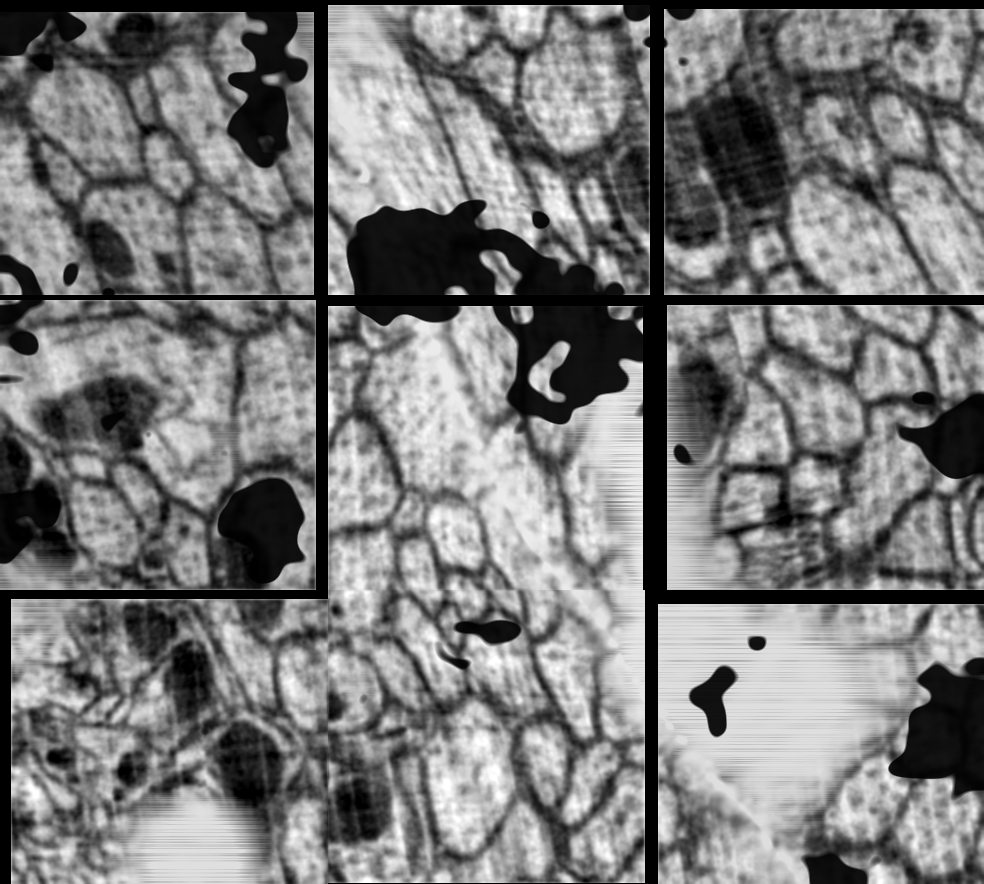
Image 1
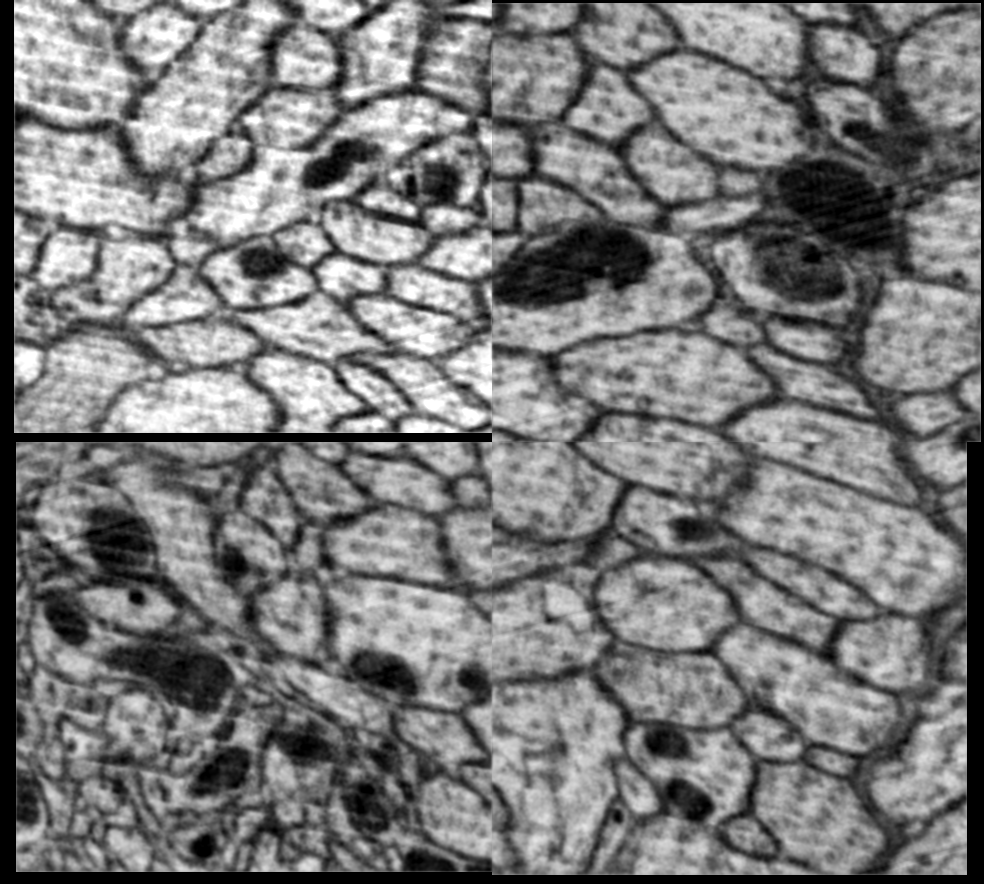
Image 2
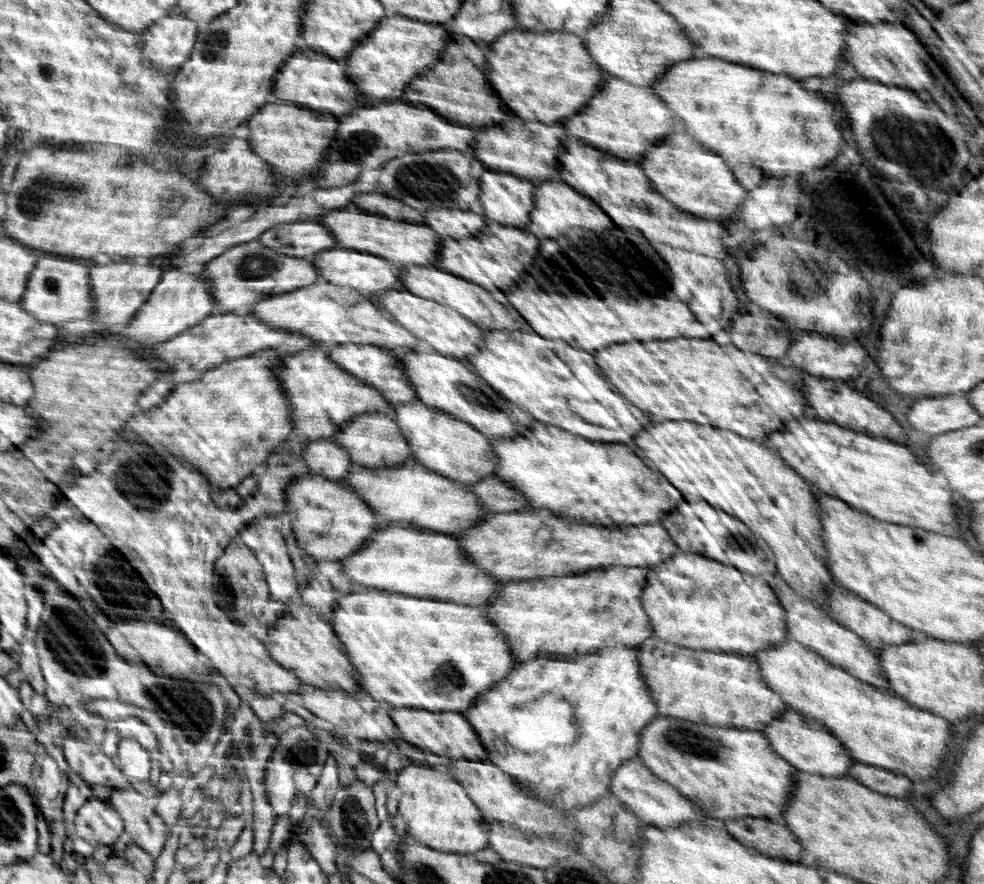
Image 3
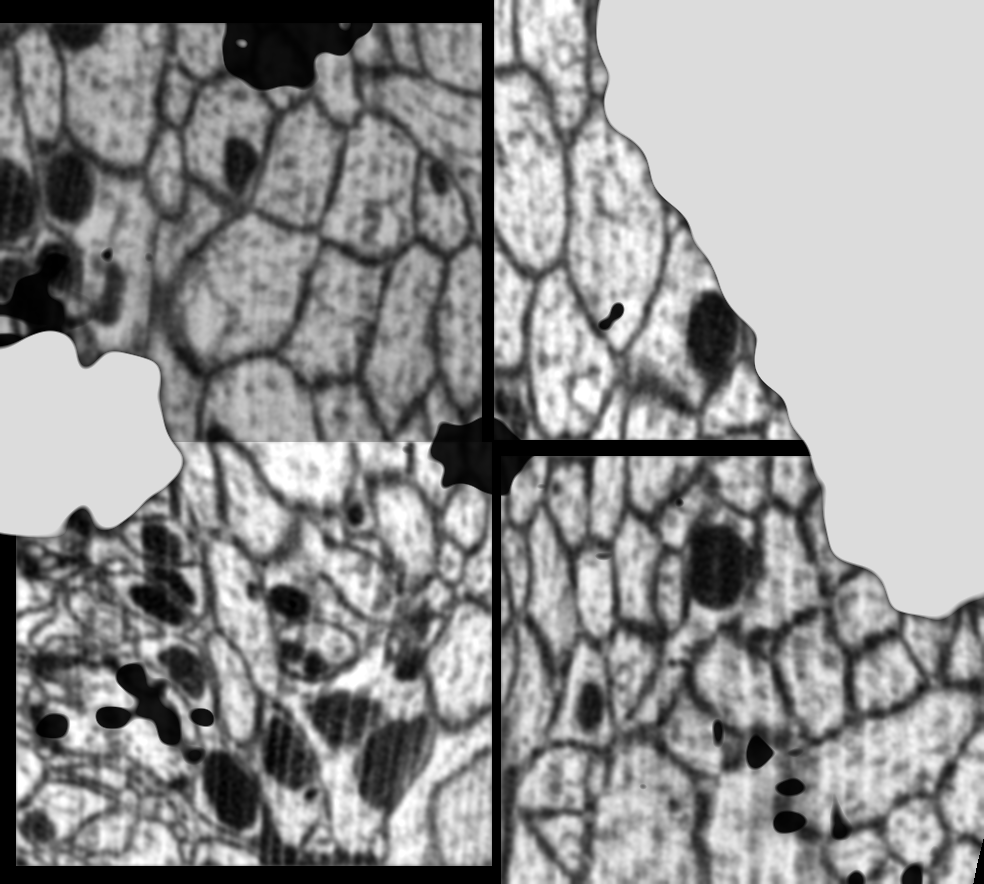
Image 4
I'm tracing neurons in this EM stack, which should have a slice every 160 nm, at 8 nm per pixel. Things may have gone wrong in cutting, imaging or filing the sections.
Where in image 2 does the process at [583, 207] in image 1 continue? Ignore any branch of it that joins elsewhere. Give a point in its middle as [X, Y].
[817, 343]

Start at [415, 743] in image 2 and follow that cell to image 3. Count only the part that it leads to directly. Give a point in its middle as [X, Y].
[448, 733]

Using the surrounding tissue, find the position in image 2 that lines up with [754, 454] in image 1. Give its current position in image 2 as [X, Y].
[516, 208]

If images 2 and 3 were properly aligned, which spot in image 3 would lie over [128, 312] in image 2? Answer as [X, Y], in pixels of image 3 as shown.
[103, 338]

